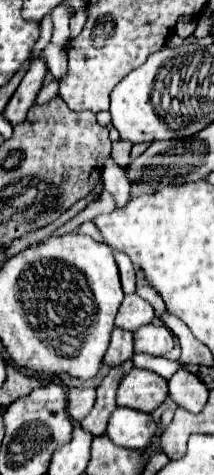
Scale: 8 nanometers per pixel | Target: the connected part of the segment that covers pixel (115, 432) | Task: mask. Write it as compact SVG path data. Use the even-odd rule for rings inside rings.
M116 408L114 416L108 422L106 436L118 446L142 452L150 446L156 430L158 424L152 420L150 414L130 408Z

